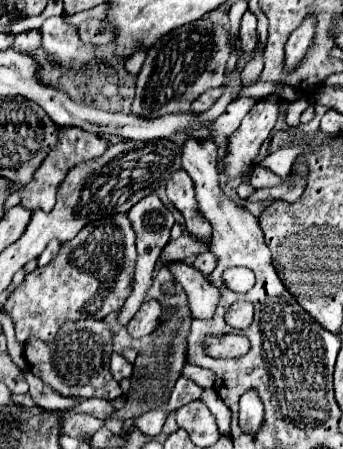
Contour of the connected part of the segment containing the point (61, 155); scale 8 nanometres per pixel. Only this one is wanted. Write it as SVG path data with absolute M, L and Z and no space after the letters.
M62 128L60 130L60 144L56 144L56 148L52 148L52 152L44 158L44 162L40 164L40 168L36 170L36 174L32 176L32 180L22 188L20 192L20 206L28 208L30 212L34 212L36 208L50 212L56 204L56 192L64 180L64 176L68 176L68 172L80 164L80 162L88 162L88 160L96 160L100 154L104 154L108 148L106 140L102 136L84 132L80 128Z

